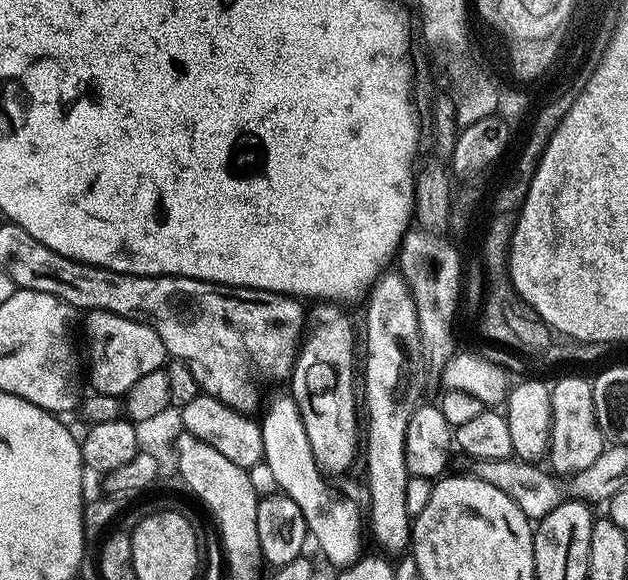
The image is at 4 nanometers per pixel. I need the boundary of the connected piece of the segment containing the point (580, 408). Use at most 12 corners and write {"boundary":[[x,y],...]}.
{"boundary":[[560,377],[546,461],[556,475],[590,467],[606,448],[592,381]]}

